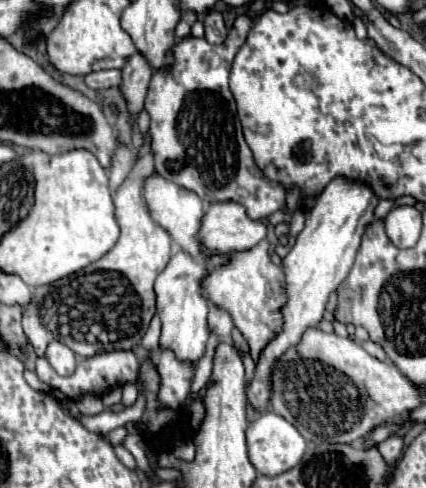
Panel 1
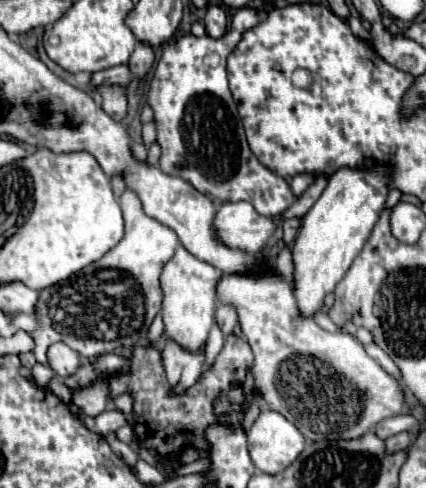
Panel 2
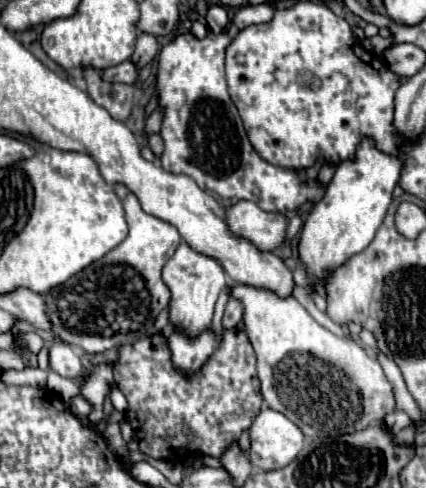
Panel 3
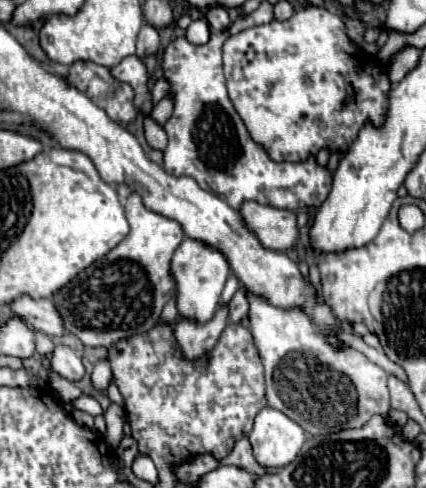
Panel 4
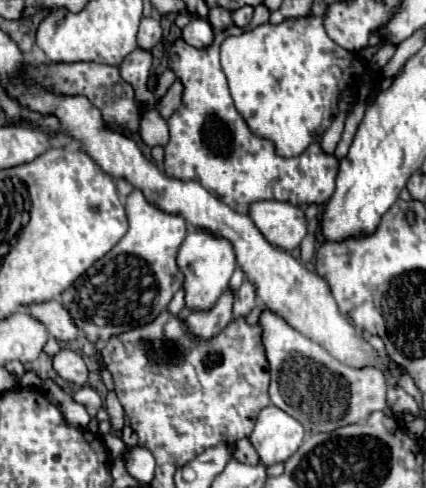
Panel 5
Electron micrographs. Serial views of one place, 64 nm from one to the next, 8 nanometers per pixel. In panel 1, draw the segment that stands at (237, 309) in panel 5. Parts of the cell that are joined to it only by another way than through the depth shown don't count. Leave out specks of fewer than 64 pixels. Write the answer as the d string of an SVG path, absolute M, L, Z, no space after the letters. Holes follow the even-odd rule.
M210 306L210 312L208 312L208 330L212 334L216 334L218 338L222 340L230 340L230 332L232 332L234 324L232 324L232 318L228 316L228 312L216 308L216 306Z

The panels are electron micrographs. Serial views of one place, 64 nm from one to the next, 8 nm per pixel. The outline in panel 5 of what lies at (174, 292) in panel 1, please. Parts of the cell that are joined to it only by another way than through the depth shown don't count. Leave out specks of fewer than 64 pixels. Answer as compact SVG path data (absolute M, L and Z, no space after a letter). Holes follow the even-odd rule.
M190 228L180 250L178 250L178 256L176 256L176 262L178 262L178 268L182 270L184 274L184 300L186 300L186 308L194 310L194 312L208 312L216 300L220 298L220 294L226 290L228 286L228 280L236 268L236 258L234 258L234 250L232 246L228 244L228 240L224 238L216 238L216 236L210 236L208 232L204 230L194 230Z

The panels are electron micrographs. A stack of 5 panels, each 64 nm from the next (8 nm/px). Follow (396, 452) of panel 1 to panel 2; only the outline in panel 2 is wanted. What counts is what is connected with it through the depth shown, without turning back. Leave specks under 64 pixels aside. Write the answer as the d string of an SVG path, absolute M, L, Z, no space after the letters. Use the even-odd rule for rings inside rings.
M400 432L396 436L390 436L386 440L386 452L388 454L394 454L394 452L400 452L400 450L406 450L410 446L410 434L408 432Z

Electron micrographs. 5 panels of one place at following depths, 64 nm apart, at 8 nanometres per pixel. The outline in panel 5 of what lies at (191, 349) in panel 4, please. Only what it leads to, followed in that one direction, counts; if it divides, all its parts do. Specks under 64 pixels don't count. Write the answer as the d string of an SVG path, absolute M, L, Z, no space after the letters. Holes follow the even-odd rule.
M224 290L224 294L210 312L192 312L184 324L186 332L194 340L210 340L216 334L220 334L220 330L224 330L230 320L232 320L232 294Z

